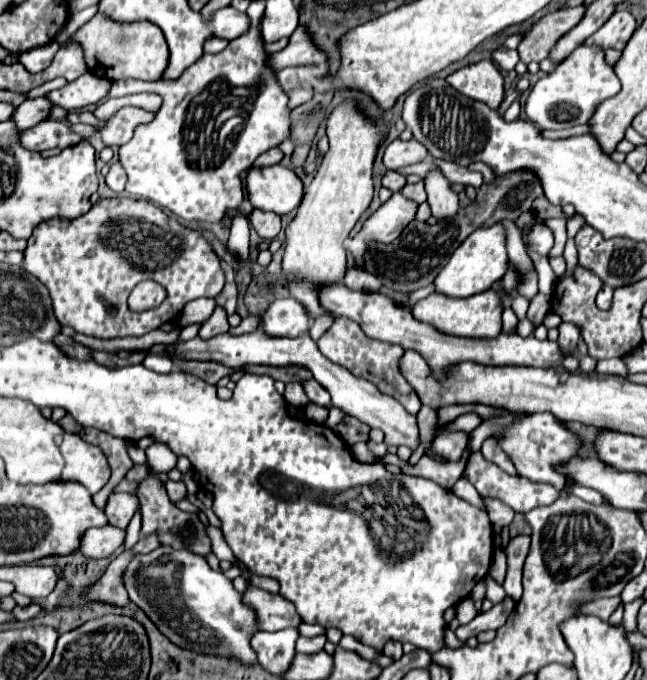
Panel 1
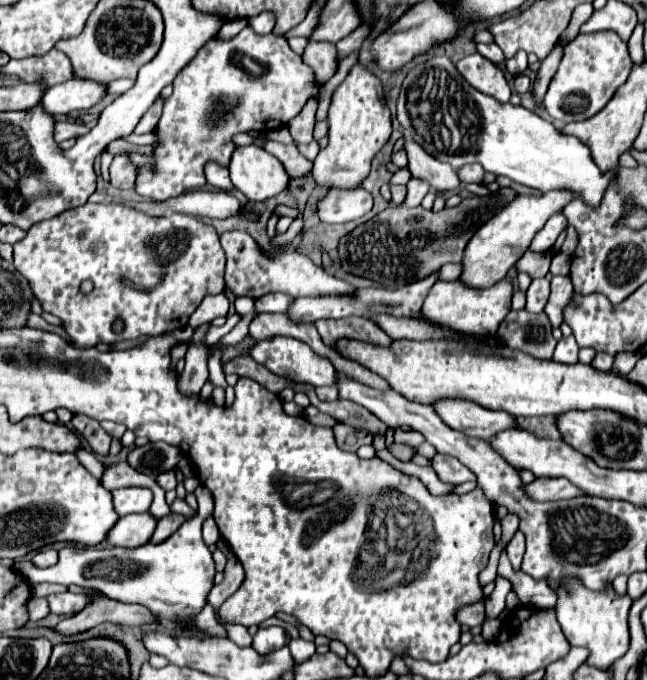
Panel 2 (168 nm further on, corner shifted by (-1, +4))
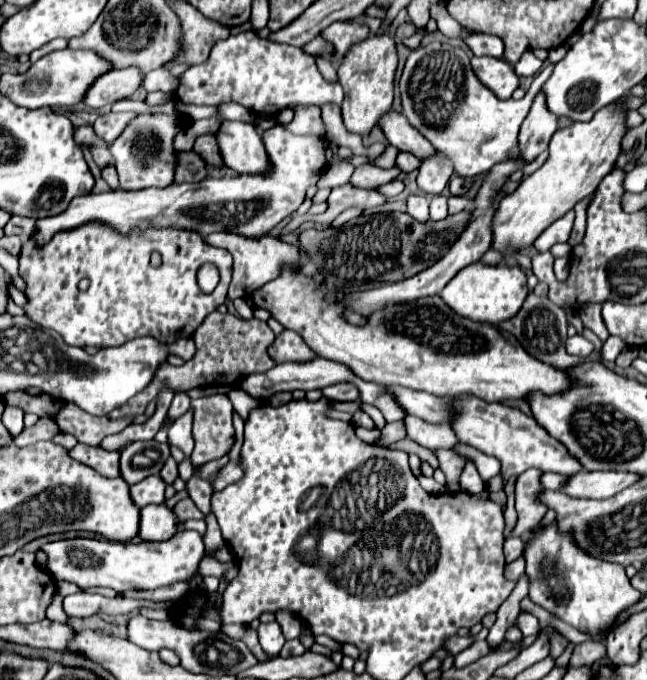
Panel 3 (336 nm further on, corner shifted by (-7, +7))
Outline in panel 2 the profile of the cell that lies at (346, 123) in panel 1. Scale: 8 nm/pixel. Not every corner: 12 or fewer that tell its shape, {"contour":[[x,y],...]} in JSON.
{"contour":[[355,63],[333,91],[313,179],[357,187],[391,135],[381,81]]}

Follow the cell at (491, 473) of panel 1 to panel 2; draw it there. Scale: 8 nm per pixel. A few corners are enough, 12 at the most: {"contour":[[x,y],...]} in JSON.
{"contour":[[535,479],[525,485],[537,501],[585,495],[569,479]]}

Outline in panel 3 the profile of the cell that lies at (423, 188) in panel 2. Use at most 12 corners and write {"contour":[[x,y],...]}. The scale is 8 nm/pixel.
{"contour":[[435,154],[421,162],[417,186],[441,194],[453,174],[451,160]]}

